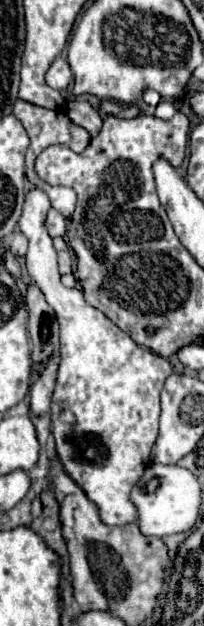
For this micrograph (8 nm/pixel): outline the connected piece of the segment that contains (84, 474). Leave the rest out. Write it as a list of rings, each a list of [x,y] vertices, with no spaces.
[[[30,189],[26,193],[24,211],[20,217],[20,231],[28,237],[26,267],[32,283],[44,293],[48,305],[56,311],[60,323],[60,365],[56,387],[52,395],[52,435],[56,439],[56,453],[66,469],[66,473],[76,481],[76,485],[86,493],[86,497],[98,507],[100,519],[106,525],[126,525],[136,521],[136,507],[130,501],[130,491],[142,477],[146,465],[150,463],[150,451],[158,435],[160,417],[160,391],[172,365],[140,347],[132,341],[128,333],[118,329],[102,311],[86,303],[80,289],[66,289],[58,273],[58,257],[52,245],[52,237],[46,231],[46,213],[50,209],[50,199],[40,189]]]

